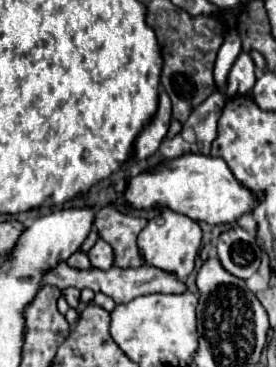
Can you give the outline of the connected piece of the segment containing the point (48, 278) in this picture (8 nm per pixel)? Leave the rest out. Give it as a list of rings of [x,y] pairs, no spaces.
[[[61,262],[55,270],[47,272],[43,280],[47,284],[51,284],[51,286],[57,286],[57,288],[69,288],[69,286],[75,286],[79,290],[91,288],[93,292],[103,292],[103,294],[111,296],[117,304],[129,302],[129,300],[133,300],[137,296],[153,294],[153,292],[179,294],[179,292],[185,292],[187,290],[185,284],[175,278],[175,274],[169,274],[169,272],[151,268],[151,266],[141,266],[141,268],[119,268],[119,266],[113,266],[109,270],[97,270],[97,268],[91,268],[91,270],[75,270],[75,268],[69,268],[65,262]]]

